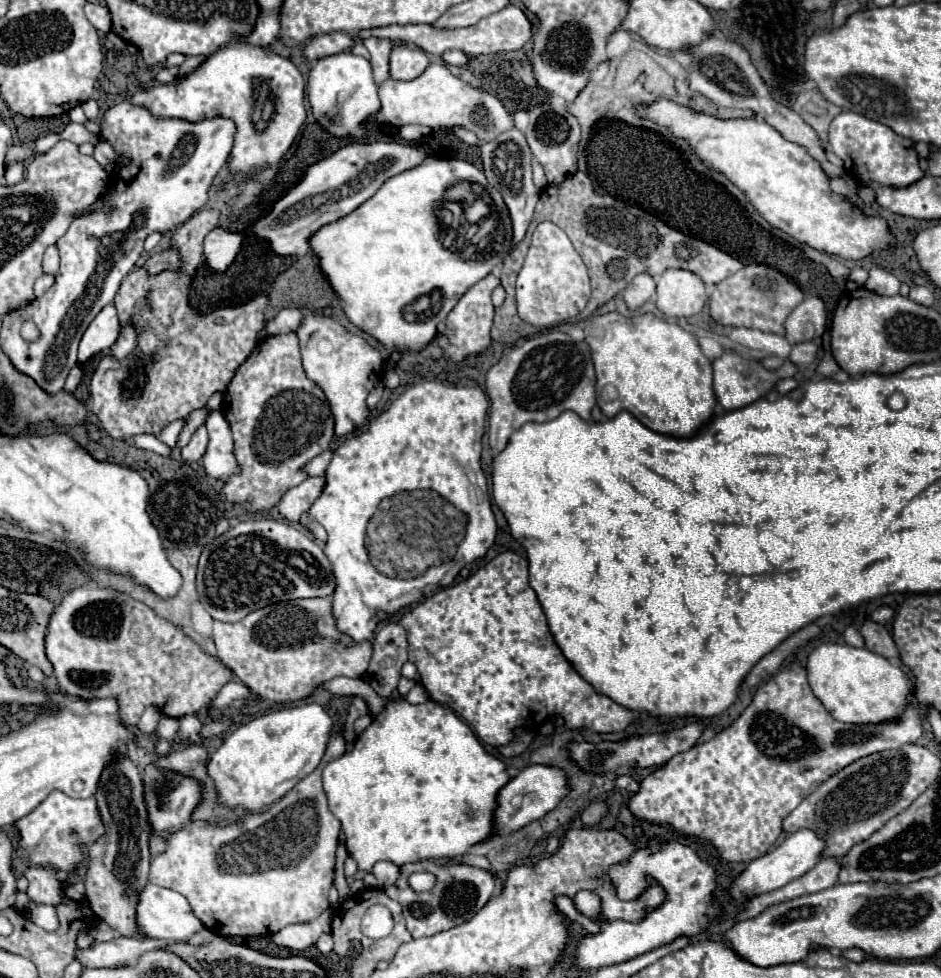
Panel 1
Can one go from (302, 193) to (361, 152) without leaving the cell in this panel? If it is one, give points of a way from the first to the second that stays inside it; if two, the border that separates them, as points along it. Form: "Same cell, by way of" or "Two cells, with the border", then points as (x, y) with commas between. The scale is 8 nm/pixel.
Same cell, by way of (340, 154)

